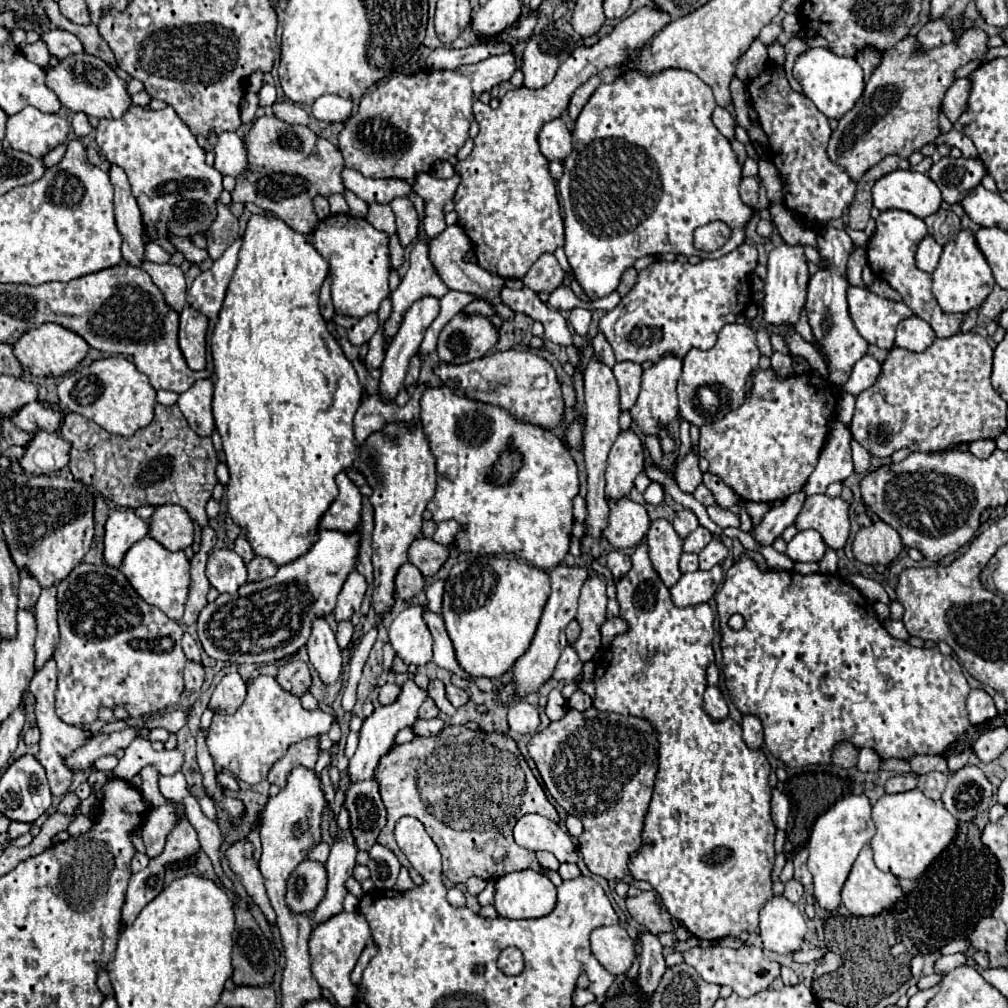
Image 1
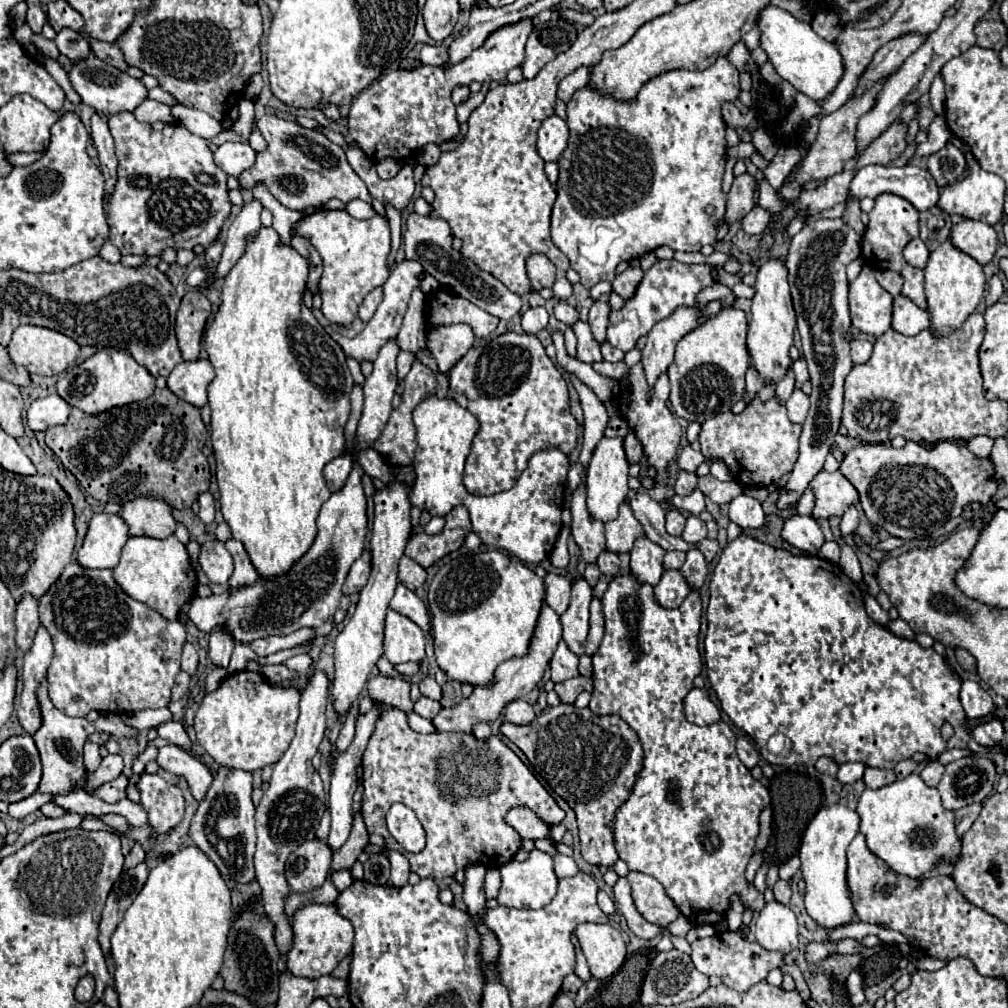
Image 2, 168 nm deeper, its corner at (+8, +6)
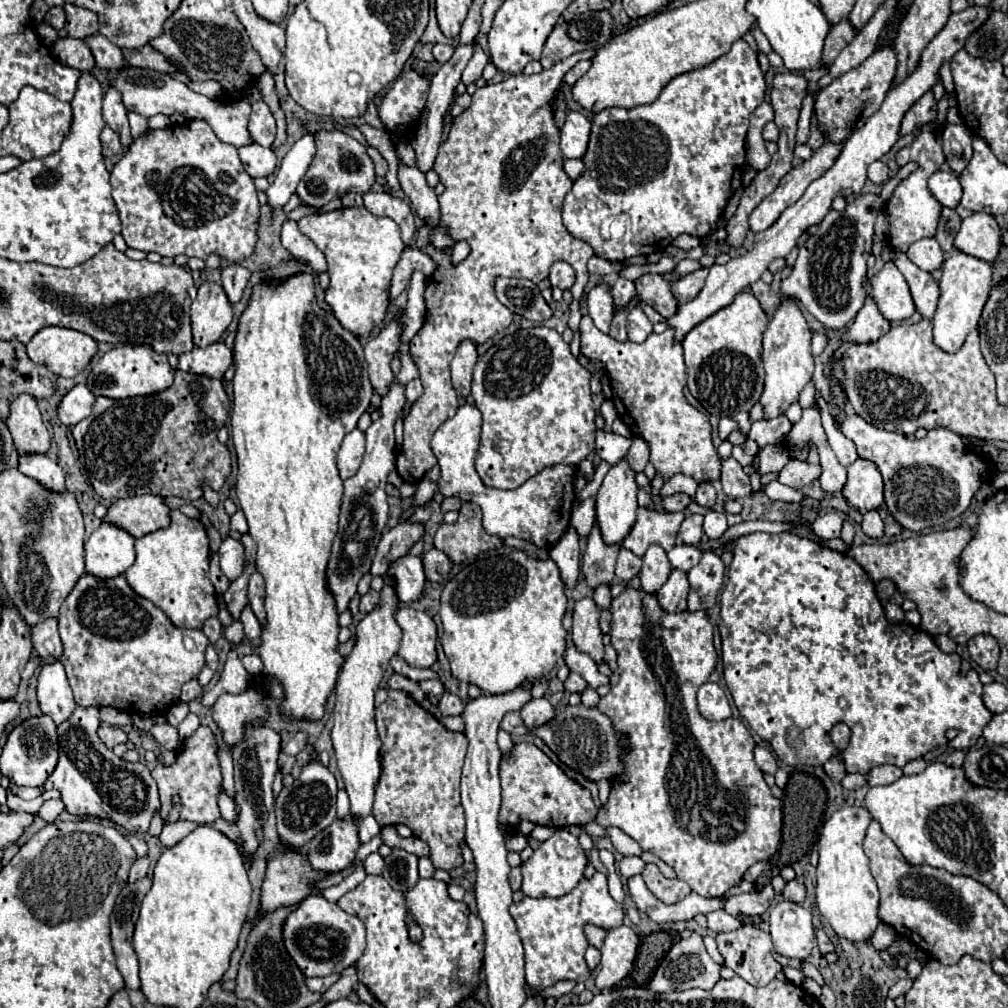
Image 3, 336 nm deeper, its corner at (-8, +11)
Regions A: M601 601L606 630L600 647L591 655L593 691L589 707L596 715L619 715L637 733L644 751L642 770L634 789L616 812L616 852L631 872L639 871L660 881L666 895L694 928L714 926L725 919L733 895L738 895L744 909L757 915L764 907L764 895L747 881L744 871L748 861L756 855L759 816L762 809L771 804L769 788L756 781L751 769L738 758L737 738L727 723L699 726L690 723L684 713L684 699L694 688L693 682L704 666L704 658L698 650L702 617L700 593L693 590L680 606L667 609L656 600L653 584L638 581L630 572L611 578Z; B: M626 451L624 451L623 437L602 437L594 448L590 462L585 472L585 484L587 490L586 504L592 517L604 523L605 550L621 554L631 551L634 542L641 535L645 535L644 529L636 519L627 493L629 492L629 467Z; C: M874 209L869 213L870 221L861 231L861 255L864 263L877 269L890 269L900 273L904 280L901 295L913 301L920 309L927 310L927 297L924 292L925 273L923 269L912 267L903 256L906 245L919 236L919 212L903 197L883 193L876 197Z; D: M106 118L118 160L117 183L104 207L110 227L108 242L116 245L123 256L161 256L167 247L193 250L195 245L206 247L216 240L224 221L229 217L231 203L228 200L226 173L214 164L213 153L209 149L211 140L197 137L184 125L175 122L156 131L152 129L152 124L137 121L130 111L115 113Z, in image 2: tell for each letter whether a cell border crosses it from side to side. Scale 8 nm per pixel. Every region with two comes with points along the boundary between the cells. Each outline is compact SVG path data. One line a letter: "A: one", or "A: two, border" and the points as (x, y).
A: one
B: two, border (626, 500), (619, 505), (615, 517), (604, 523)
C: one
D: one

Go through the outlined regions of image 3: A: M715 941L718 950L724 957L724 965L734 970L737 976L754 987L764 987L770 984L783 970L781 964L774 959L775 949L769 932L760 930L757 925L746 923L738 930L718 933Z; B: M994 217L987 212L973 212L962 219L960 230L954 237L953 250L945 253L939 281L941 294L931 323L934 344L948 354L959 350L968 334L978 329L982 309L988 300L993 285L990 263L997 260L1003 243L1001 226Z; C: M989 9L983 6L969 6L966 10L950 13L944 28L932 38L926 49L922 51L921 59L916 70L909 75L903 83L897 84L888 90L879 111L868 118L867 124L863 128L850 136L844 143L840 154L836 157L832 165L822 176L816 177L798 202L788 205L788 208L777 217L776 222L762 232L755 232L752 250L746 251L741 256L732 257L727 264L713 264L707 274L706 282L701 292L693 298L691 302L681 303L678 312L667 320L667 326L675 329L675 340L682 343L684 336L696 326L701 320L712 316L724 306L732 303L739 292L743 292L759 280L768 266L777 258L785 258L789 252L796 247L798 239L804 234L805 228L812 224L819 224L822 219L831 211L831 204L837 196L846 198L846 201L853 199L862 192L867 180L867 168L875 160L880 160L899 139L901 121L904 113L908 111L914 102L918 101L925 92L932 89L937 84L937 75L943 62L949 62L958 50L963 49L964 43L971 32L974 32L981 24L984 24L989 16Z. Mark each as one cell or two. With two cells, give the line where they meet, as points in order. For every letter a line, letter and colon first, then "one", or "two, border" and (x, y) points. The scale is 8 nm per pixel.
A: one
B: two, border (953, 249), (959, 249), (989, 263)
C: one

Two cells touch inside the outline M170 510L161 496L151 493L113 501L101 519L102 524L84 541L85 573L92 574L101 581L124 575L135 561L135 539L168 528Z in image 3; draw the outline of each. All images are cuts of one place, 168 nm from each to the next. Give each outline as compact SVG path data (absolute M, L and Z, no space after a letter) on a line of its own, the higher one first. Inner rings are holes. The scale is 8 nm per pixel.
M148 493L113 501L101 522L122 528L136 539L168 528L170 510L161 496Z
M102 522L84 541L85 573L101 581L124 575L135 561L135 538Z

